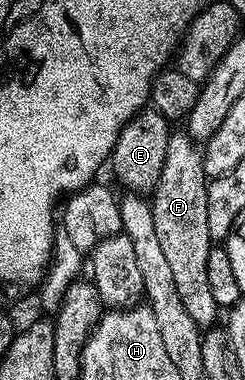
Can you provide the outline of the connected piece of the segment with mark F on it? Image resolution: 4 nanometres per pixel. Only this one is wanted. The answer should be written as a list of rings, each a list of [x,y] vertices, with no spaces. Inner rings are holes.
[[[170,132],[167,139],[167,159],[163,159],[163,171],[159,175],[159,183],[151,194],[153,218],[155,219],[155,235],[159,235],[159,243],[163,247],[163,256],[171,266],[171,275],[175,278],[175,287],[179,290],[179,299],[183,299],[183,308],[187,315],[195,319],[198,327],[213,327],[218,324],[219,306],[211,295],[211,286],[207,284],[207,255],[211,248],[211,238],[207,231],[207,191],[209,186],[205,176],[205,162],[198,142],[188,132]]]

